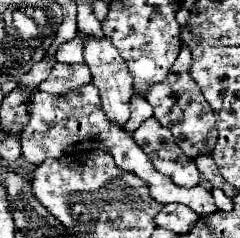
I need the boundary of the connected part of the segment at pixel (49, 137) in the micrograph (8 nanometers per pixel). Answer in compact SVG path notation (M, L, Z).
M92 83L80 87L80 89L64 95L64 97L52 97L48 93L42 93L42 91L34 93L32 103L30 103L30 123L24 127L22 137L20 137L22 155L24 155L24 159L28 163L40 165L46 159L60 159L70 145L82 143L86 139L102 141L104 145L108 145L110 151L112 151L112 157L114 157L116 165L120 169L124 169L124 171L134 173L136 177L140 177L148 185L150 195L158 203L162 203L162 205L182 203L182 205L188 205L192 211L196 211L202 217L206 217L208 213L216 213L218 211L218 207L214 205L212 193L204 185L196 185L196 187L190 187L190 189L178 187L168 177L164 177L162 173L158 173L152 167L152 163L148 161L146 153L136 145L136 141L132 139L132 135L124 133L120 127L112 125L106 119L106 115L102 111L102 105L100 105L98 89Z

